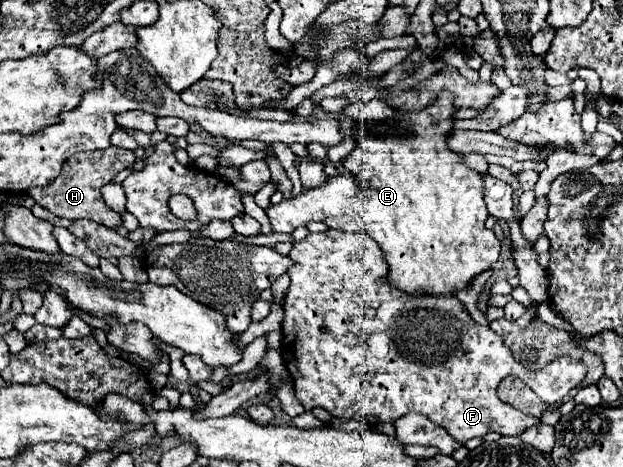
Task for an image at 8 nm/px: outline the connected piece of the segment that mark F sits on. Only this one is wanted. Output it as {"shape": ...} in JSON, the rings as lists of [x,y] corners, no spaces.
{"shape":[[[328,229],[324,233],[310,233],[304,241],[298,241],[294,243],[290,255],[290,259],[296,261],[296,265],[290,269],[290,287],[288,287],[288,293],[286,293],[286,299],[284,299],[284,323],[282,323],[282,333],[284,333],[284,341],[282,341],[282,355],[284,355],[284,361],[286,361],[286,369],[294,381],[294,391],[296,391],[296,397],[298,401],[304,405],[306,411],[314,409],[314,407],[322,407],[326,409],[332,417],[338,417],[338,419],[360,419],[360,421],[366,421],[370,425],[374,423],[380,423],[380,421],[390,421],[394,423],[398,417],[410,413],[410,411],[416,411],[416,413],[422,413],[426,415],[430,421],[438,423],[440,427],[444,427],[448,431],[448,435],[458,441],[458,443],[466,443],[468,439],[472,437],[484,437],[486,433],[490,431],[496,431],[500,435],[520,435],[524,433],[526,429],[538,425],[538,419],[536,417],[530,417],[530,415],[524,415],[520,413],[518,409],[514,409],[512,405],[508,403],[502,403],[496,395],[496,389],[500,385],[502,379],[506,377],[518,377],[522,379],[536,395],[540,395],[542,399],[546,399],[548,403],[556,403],[556,401],[562,401],[564,395],[568,395],[574,387],[580,385],[580,381],[586,377],[586,365],[582,363],[582,359],[574,359],[574,357],[558,357],[554,361],[550,361],[546,367],[538,369],[538,371],[528,371],[526,367],[522,367],[514,355],[510,353],[510,349],[504,345],[502,337],[496,335],[488,325],[480,325],[476,323],[470,313],[466,311],[466,307],[458,301],[458,297],[454,295],[410,295],[410,293],[404,293],[396,287],[392,287],[388,283],[388,263],[386,259],[382,257],[382,251],[378,249],[378,243],[366,235],[366,233],[344,233],[344,231],[334,231],[334,229]]]}

